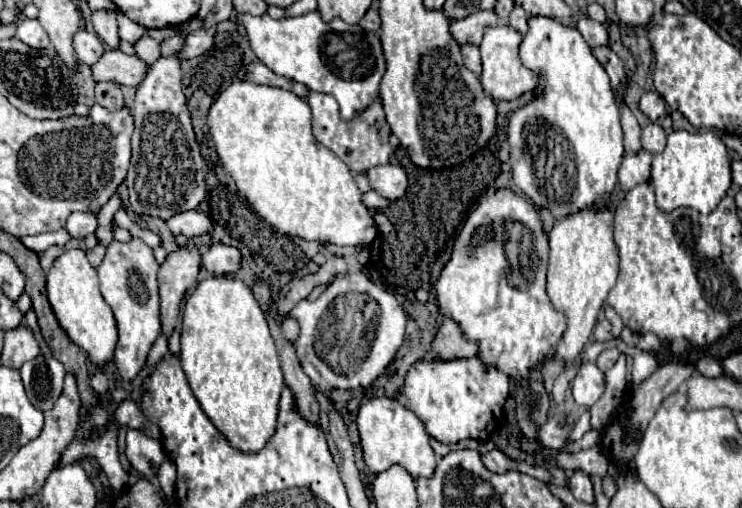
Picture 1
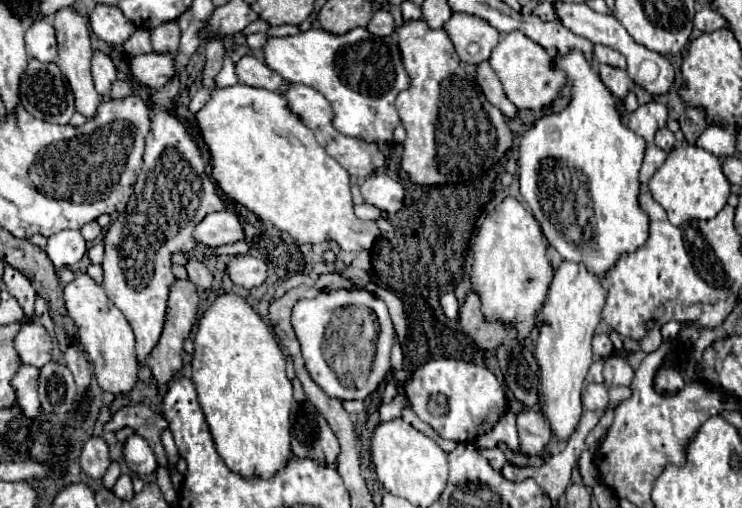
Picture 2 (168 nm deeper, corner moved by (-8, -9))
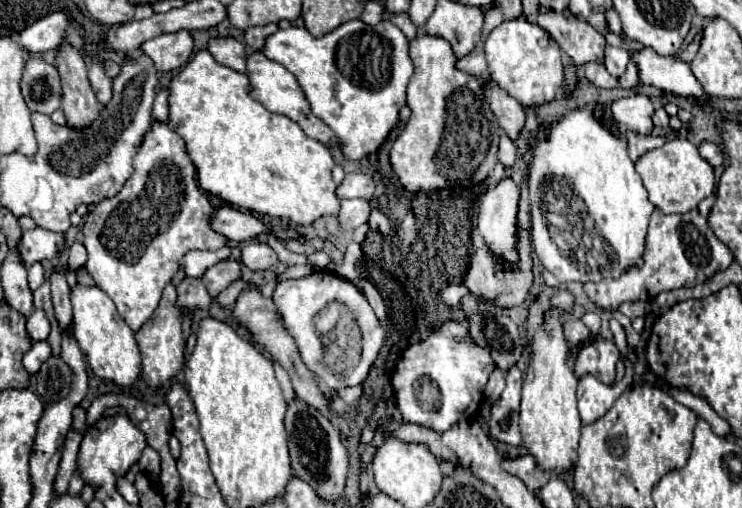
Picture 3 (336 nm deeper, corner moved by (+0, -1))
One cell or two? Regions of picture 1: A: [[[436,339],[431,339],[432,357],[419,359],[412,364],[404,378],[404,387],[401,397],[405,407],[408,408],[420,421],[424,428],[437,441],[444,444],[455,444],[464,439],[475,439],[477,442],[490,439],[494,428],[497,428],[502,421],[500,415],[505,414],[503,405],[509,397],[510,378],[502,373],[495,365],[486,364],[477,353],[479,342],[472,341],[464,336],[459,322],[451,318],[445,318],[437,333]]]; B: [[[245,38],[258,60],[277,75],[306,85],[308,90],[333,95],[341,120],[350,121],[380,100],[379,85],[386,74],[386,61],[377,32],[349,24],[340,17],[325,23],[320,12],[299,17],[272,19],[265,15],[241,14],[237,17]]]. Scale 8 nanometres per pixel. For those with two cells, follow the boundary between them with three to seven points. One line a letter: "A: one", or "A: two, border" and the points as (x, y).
A: two, border (476, 354), (468, 357), (448, 359), (432, 357)
B: one

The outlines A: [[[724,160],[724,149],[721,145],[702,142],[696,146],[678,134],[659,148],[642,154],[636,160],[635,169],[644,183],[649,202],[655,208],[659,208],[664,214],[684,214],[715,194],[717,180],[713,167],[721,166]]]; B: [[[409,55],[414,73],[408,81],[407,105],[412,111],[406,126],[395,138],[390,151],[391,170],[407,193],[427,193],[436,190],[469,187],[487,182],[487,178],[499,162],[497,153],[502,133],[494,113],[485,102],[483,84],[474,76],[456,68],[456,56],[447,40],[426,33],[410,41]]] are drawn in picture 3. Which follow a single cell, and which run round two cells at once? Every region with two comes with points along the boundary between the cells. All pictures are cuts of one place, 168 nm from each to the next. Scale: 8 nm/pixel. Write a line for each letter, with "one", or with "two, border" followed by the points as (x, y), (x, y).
A: two, border (697, 146), (697, 151), (713, 166)
B: one

